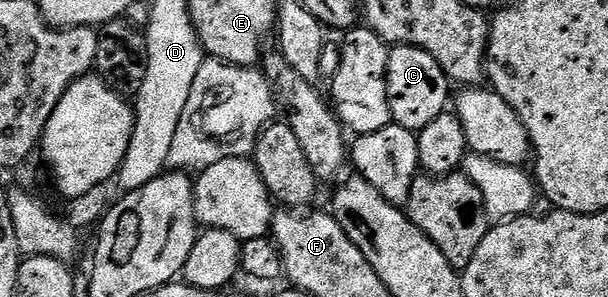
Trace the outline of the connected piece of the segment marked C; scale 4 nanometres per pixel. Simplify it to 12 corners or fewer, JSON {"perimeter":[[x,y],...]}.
{"perimeter":[[390,47],[393,123],[421,132],[450,107],[451,81],[425,48]]}

